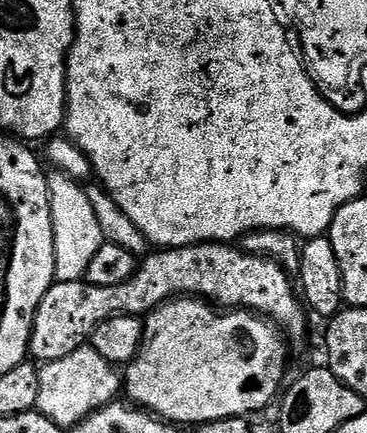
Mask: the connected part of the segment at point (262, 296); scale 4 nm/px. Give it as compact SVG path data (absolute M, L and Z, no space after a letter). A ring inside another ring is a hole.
M193 243L191 247L171 247L169 249L154 249L139 262L138 270L128 281L120 285L92 285L85 281L76 283L55 283L44 293L44 301L36 309L36 317L30 334L29 358L35 364L45 365L55 363L68 353L76 353L76 349L87 346L90 334L108 317L117 315L136 315L145 317L162 303L175 297L201 297L213 301L222 309L245 309L255 312L263 319L270 320L291 344L302 343L306 339L307 308L284 269L276 260L262 255L252 255L230 243Z

